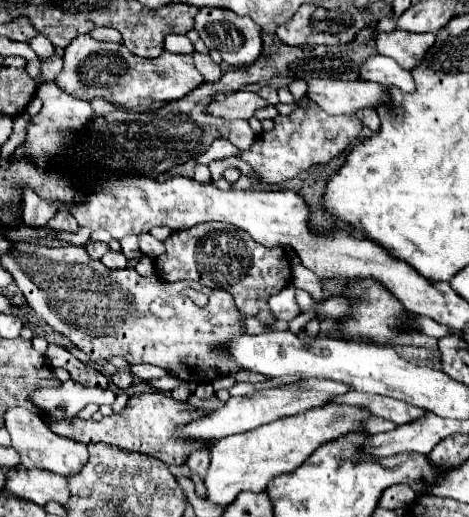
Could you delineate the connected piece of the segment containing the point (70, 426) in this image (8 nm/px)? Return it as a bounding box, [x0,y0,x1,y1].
[48,393,206,465]

